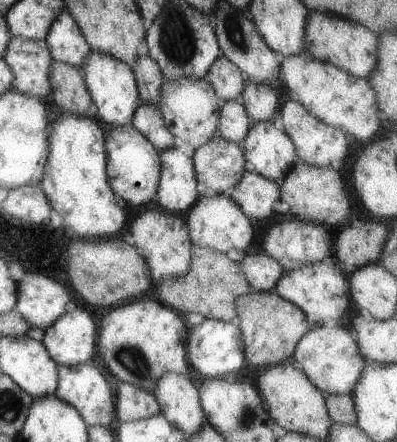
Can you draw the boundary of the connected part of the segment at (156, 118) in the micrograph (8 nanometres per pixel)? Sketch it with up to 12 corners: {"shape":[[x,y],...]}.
{"shape":[[141,103],[131,125],[158,151],[180,144],[159,108]]}

